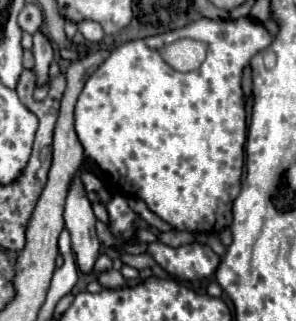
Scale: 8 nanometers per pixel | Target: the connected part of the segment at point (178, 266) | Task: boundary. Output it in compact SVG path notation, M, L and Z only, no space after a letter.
M149 243L147 253L169 273L175 273L177 279L207 279L215 275L221 257L201 243L191 243L183 247L169 247L165 243Z

